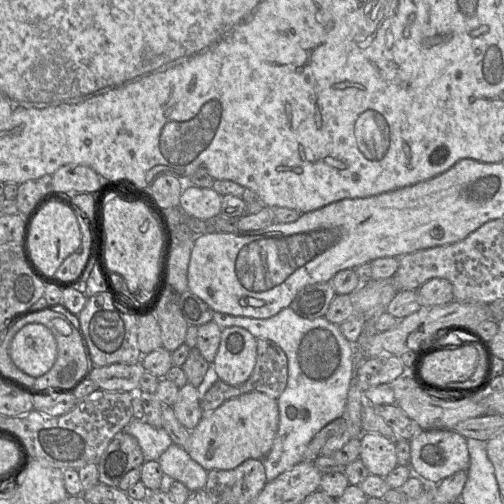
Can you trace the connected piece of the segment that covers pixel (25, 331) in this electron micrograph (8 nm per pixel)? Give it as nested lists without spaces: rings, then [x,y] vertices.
[[[30,323],[15,334],[9,354],[19,370],[38,378],[47,373],[56,361],[56,340],[45,325]]]

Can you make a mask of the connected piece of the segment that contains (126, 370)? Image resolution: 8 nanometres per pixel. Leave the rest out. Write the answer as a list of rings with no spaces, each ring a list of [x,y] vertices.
[[[140,362],[135,364],[110,364],[92,367],[87,378],[91,379],[99,390],[137,392],[140,378],[145,369]]]

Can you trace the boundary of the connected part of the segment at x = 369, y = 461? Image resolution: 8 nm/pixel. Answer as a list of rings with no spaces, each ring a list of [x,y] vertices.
[[[364,432],[360,437],[360,459],[371,475],[386,477],[397,465],[396,443],[378,434]]]

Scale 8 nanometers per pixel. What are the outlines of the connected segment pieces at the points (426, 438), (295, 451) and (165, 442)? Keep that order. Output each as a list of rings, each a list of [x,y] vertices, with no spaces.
[[[423,430],[409,443],[410,466],[429,481],[429,484],[438,484],[443,479],[469,468],[469,442],[454,430]]]
[[[290,307],[266,319],[216,312],[213,321],[222,329],[239,326],[257,339],[272,340],[287,356],[288,383],[277,398],[278,431],[271,450],[263,459],[266,479],[268,482],[272,481],[302,462],[304,451],[313,437],[327,424],[343,415],[353,378],[355,345],[344,337],[339,325],[325,317],[303,318]]]
[[[132,419],[123,431],[137,440],[144,462],[158,461],[172,444],[170,436],[163,427],[154,428],[141,419]]]

